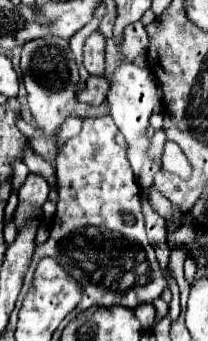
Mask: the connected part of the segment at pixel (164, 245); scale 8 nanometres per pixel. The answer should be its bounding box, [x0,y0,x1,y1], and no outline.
[144,199,170,269]

